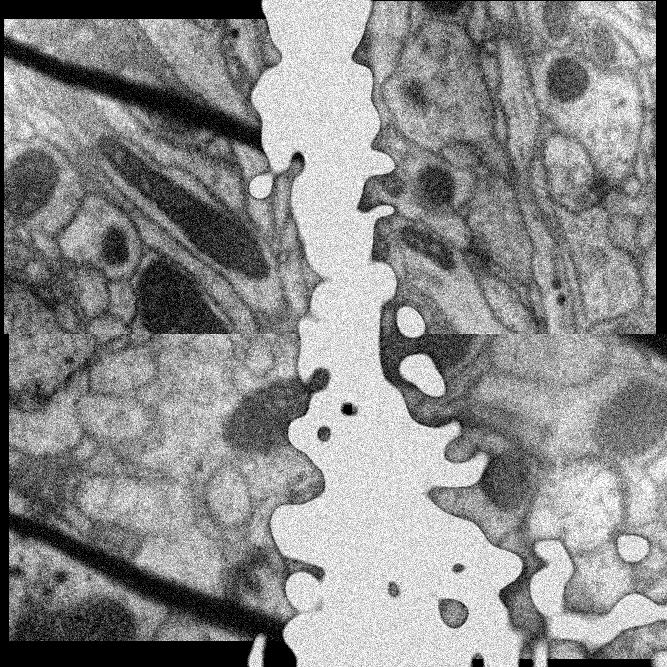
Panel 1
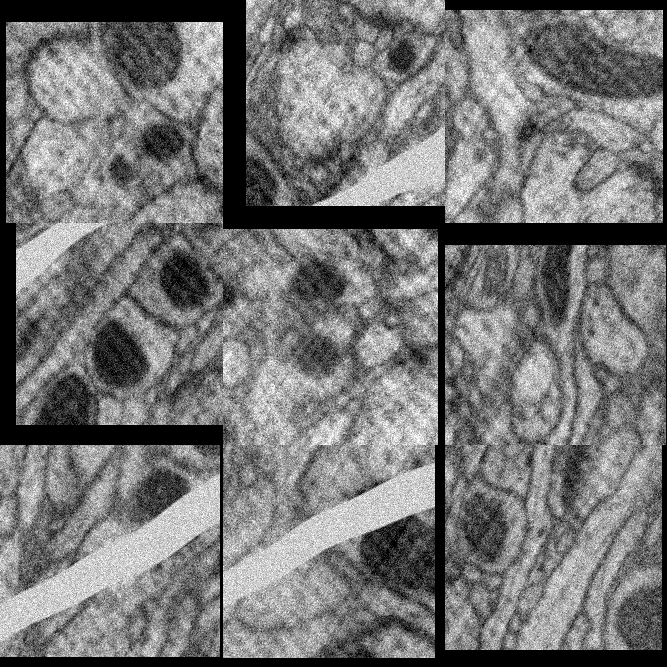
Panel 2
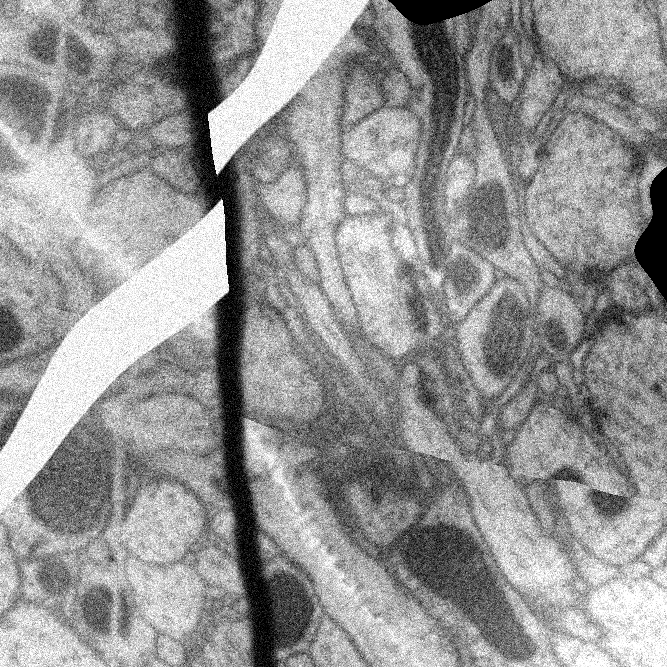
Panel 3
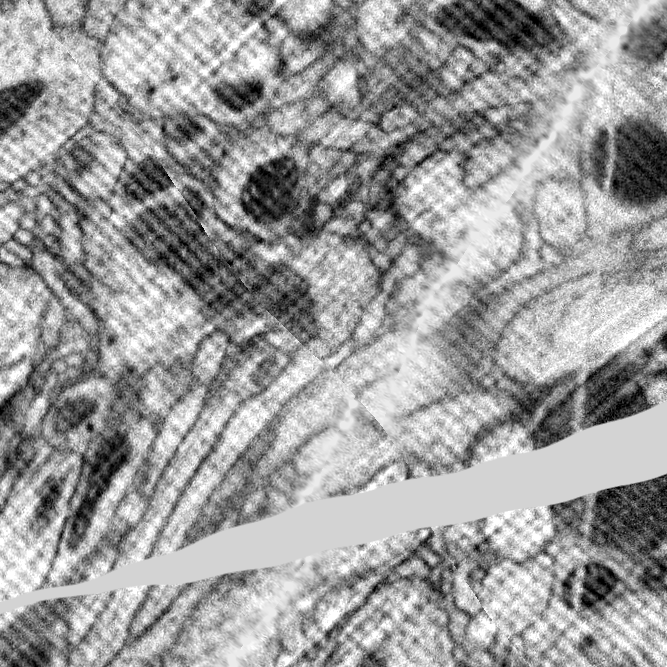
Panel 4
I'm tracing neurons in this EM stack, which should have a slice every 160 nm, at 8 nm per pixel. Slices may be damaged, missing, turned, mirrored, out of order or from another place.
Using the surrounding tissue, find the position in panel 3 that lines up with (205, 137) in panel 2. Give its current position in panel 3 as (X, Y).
(11, 573)

